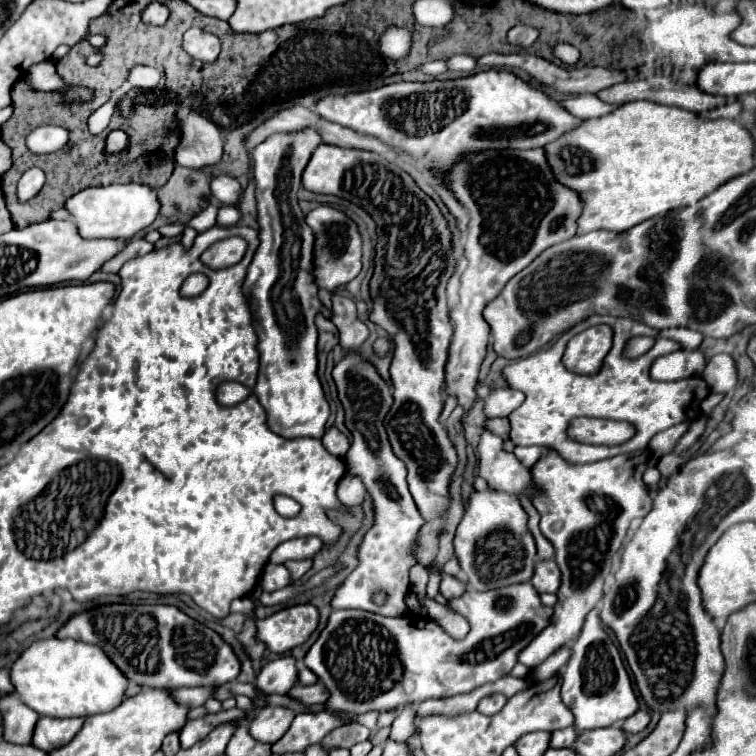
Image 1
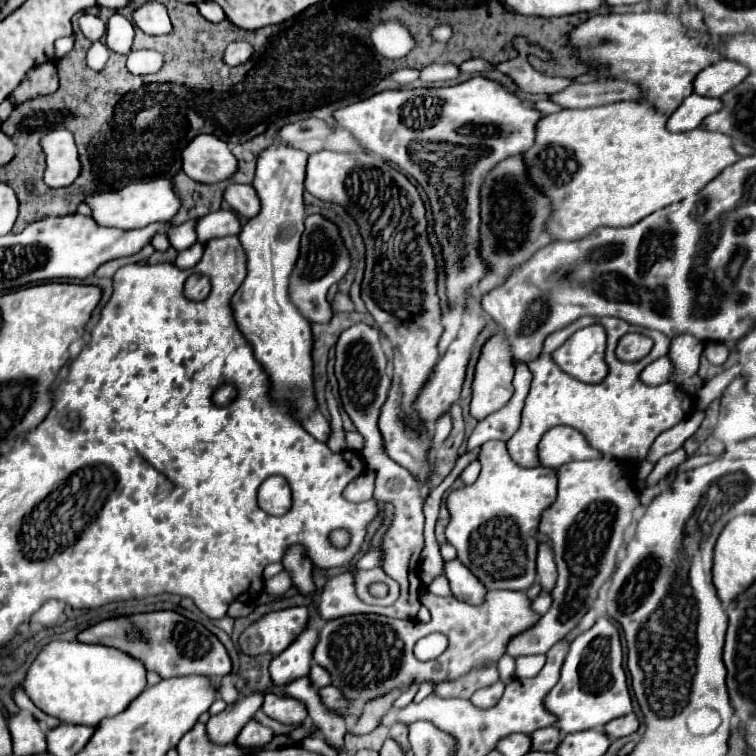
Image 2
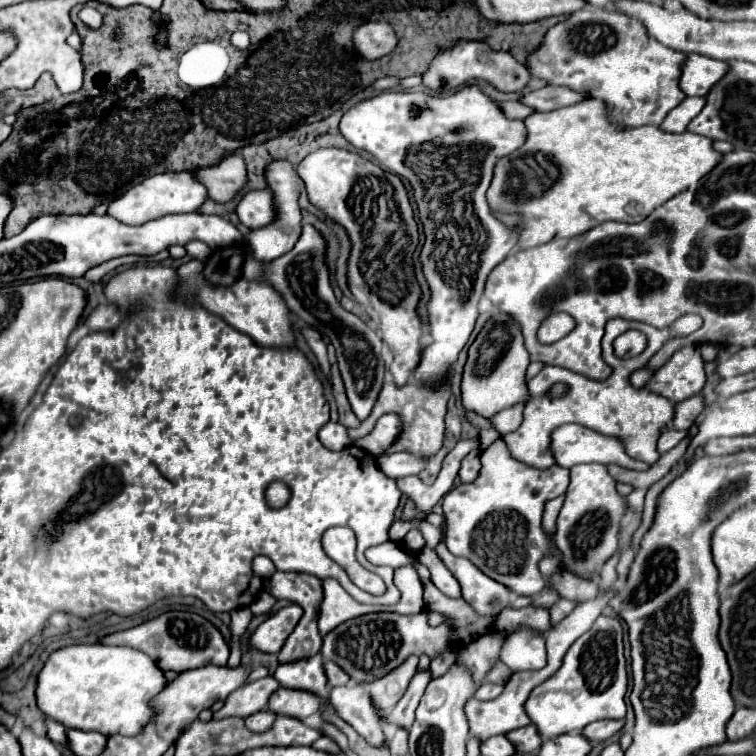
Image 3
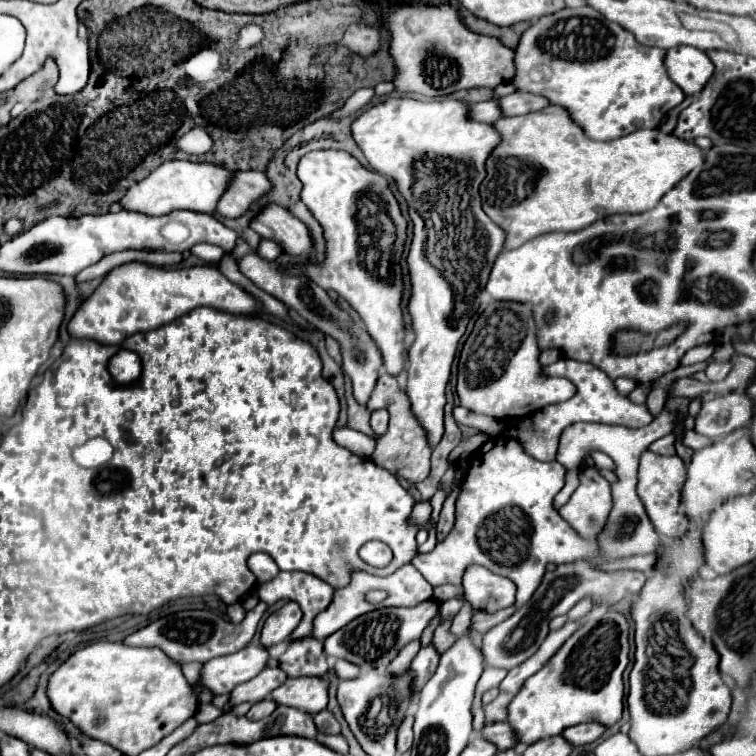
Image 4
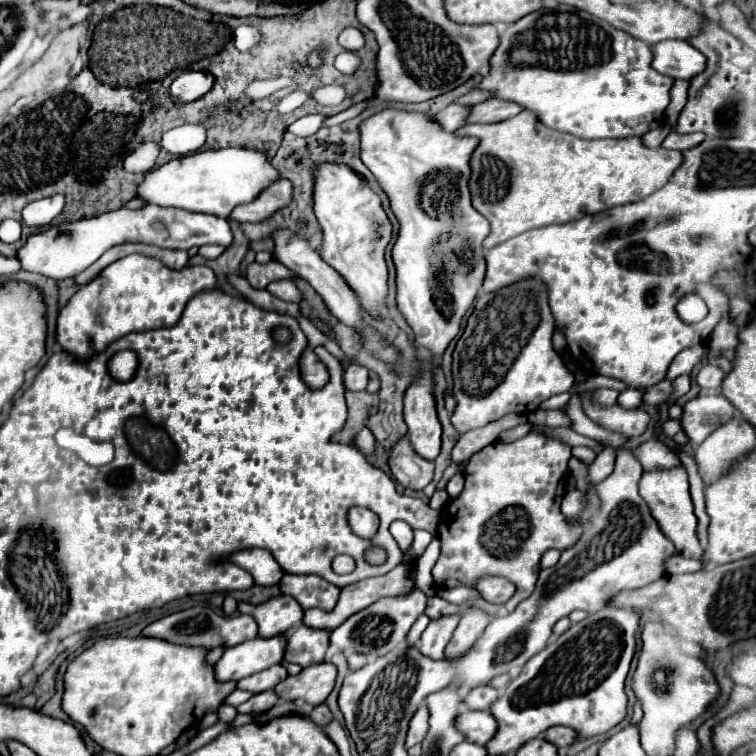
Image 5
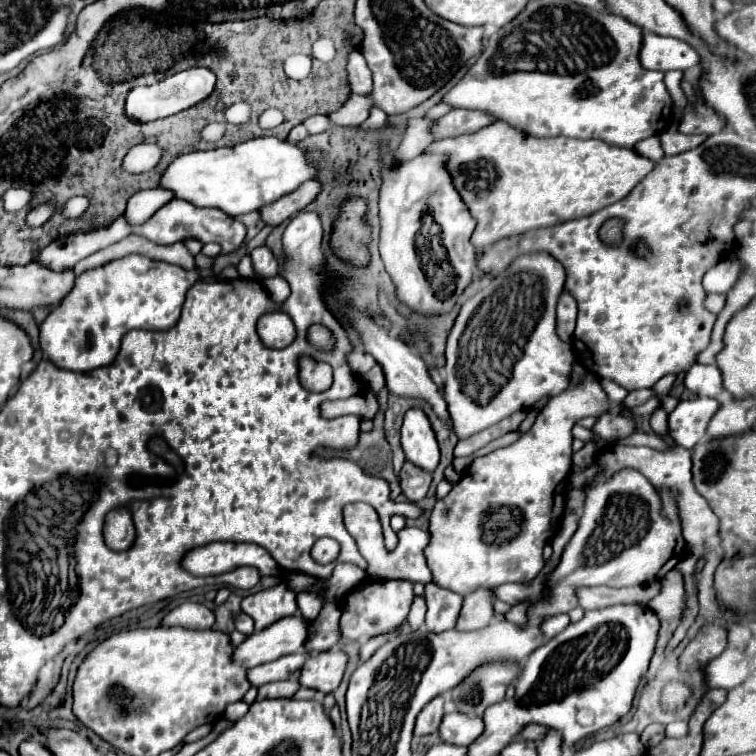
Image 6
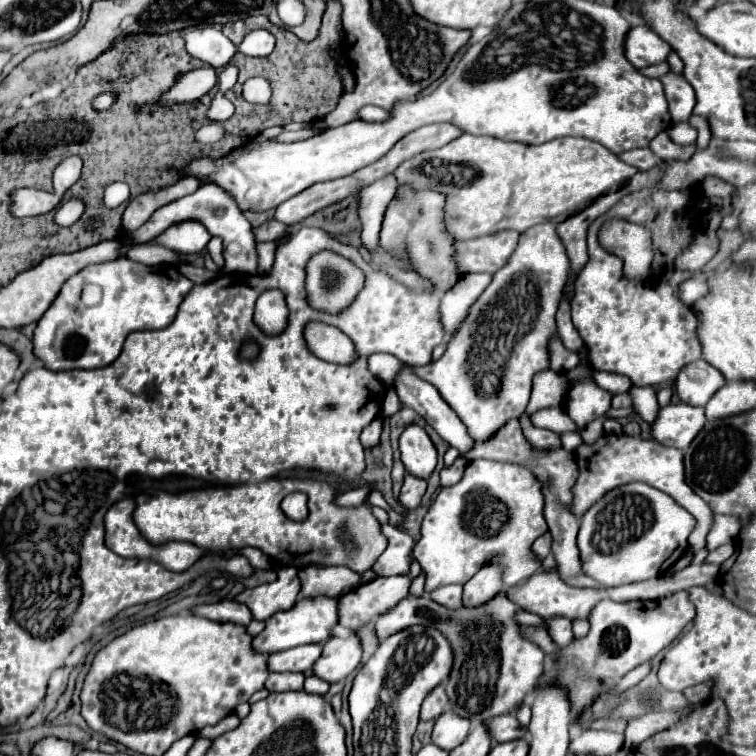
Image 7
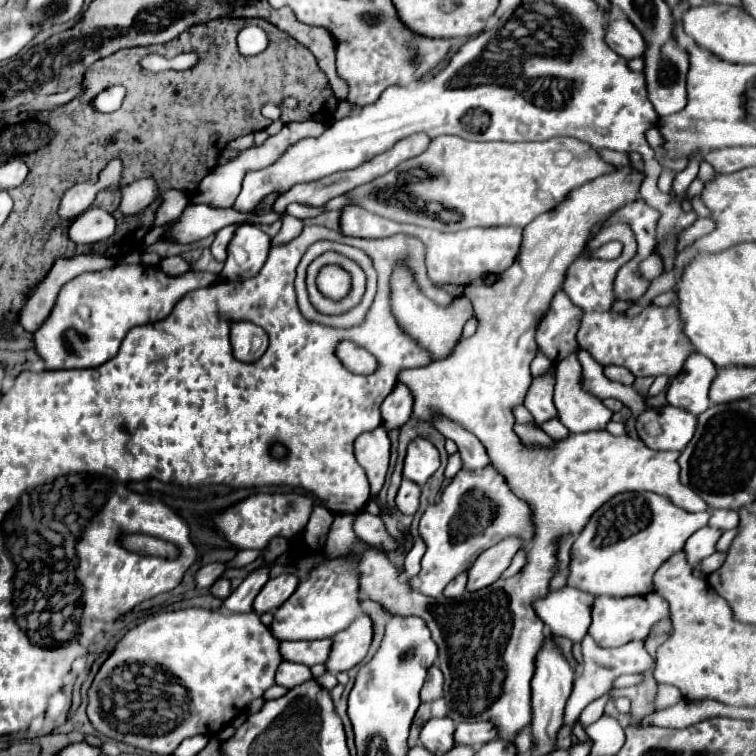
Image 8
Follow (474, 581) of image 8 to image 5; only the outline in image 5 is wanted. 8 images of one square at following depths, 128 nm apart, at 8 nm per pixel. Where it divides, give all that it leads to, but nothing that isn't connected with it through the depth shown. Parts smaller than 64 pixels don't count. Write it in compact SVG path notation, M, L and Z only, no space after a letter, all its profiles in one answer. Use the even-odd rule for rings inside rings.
M466 608L460 620L460 626L456 628L450 644L446 646L446 658L456 660L456 658L462 658L466 652L470 652L470 648L476 644L478 636L482 636L488 622L490 622L490 616L480 608Z

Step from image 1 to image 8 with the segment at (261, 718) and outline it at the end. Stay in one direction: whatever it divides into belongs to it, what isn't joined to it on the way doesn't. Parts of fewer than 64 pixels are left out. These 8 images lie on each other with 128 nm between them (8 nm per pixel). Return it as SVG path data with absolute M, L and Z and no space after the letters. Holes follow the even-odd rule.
M360 614L346 630L332 638L330 656L326 660L326 672L348 672L364 660L372 642L372 622L366 614Z

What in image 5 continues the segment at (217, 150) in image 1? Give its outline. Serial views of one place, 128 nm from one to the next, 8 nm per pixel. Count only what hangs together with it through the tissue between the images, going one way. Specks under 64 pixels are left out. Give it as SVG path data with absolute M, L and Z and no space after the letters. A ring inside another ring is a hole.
M276 180L266 192L260 192L250 204L240 204L228 216L228 220L236 222L260 222L286 206L292 200L292 184L288 180Z

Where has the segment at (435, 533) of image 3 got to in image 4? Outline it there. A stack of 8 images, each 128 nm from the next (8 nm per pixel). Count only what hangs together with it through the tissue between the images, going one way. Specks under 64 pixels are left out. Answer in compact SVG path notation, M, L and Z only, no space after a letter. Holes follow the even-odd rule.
M416 502L412 512L410 512L410 522L412 524L426 524L426 520L430 518L430 512L432 512L432 506L430 502Z

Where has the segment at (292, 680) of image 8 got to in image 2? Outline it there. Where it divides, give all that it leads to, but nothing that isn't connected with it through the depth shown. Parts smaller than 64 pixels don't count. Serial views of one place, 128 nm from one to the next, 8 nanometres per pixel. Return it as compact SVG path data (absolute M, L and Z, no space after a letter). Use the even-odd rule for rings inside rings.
M250 720L242 732L236 738L236 744L244 750L262 750L270 740L274 738L274 732L270 728L264 728L260 722Z

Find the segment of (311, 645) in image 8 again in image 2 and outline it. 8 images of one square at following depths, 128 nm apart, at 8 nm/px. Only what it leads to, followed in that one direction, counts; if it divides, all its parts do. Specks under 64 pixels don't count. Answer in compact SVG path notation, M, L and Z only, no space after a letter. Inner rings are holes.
M250 694L246 698L238 698L232 706L228 706L224 712L212 716L206 724L208 738L214 744L230 744L236 740L238 732L244 728L248 720L252 720L254 712L262 706L260 694Z

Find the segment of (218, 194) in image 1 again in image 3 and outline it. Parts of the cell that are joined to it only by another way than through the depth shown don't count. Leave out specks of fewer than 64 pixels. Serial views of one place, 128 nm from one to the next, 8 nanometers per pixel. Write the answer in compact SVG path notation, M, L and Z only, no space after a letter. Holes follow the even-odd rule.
M250 190L236 204L240 222L248 228L262 228L274 220L274 198L268 190Z

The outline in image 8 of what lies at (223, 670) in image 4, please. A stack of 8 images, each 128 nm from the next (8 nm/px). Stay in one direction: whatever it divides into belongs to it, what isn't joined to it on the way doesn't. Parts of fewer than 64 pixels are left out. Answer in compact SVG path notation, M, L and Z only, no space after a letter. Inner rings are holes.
M326 558L312 574L300 580L298 590L284 602L282 608L274 612L270 632L276 640L322 640L332 638L344 630L350 620L360 614L360 584L358 584L358 560Z

